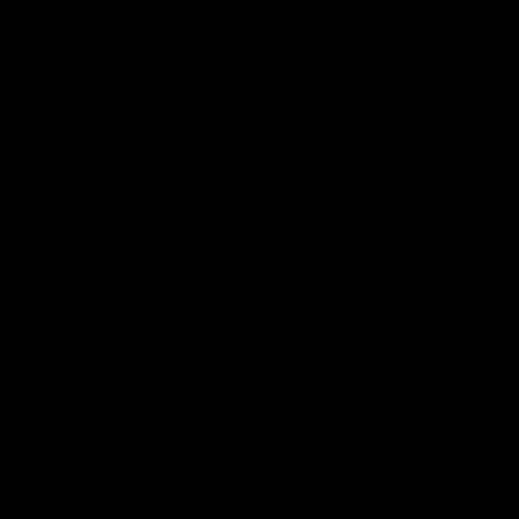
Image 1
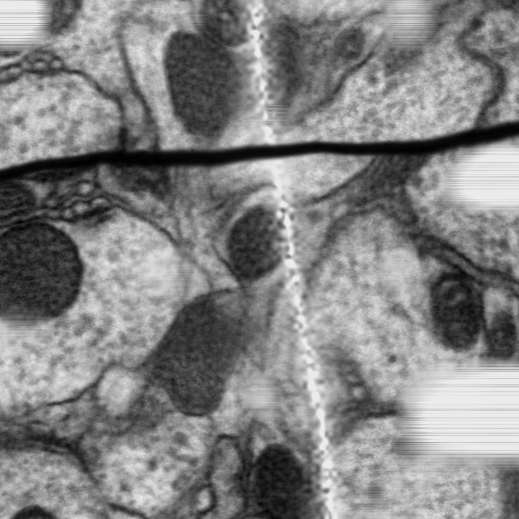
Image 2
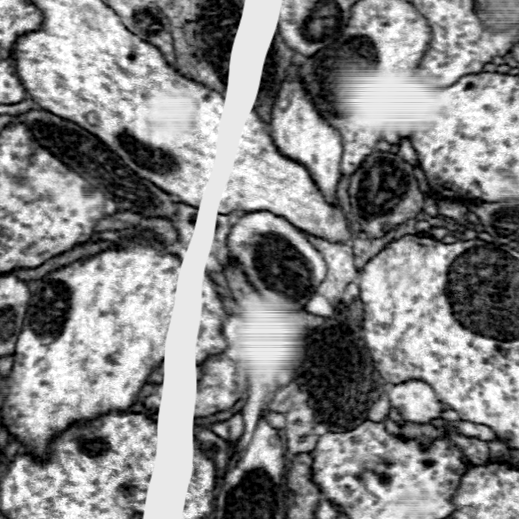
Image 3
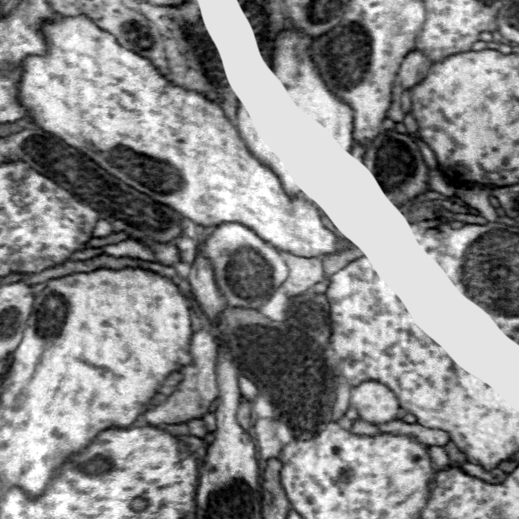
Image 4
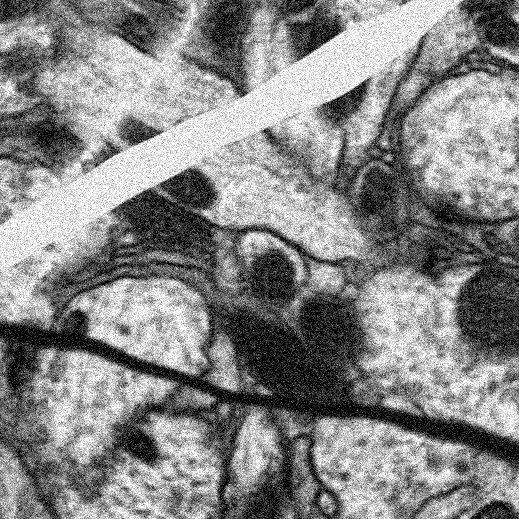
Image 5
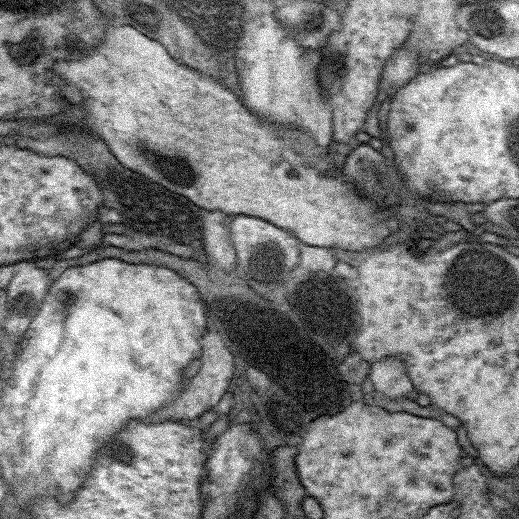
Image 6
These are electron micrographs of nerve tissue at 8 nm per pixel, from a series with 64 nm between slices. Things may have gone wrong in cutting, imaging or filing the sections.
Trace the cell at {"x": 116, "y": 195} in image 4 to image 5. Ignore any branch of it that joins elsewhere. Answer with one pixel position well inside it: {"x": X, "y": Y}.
{"x": 163, "y": 228}

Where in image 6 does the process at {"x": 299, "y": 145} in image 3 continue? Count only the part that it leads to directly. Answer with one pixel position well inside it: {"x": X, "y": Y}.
{"x": 278, "y": 78}

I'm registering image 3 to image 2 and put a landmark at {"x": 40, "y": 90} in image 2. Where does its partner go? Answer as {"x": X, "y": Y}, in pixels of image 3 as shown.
{"x": 501, "y": 92}

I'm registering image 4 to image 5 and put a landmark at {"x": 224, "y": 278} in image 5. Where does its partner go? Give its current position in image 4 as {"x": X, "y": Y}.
{"x": 201, "y": 280}

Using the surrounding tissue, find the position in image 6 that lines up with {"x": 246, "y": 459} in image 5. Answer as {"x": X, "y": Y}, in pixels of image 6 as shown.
{"x": 227, "y": 460}

